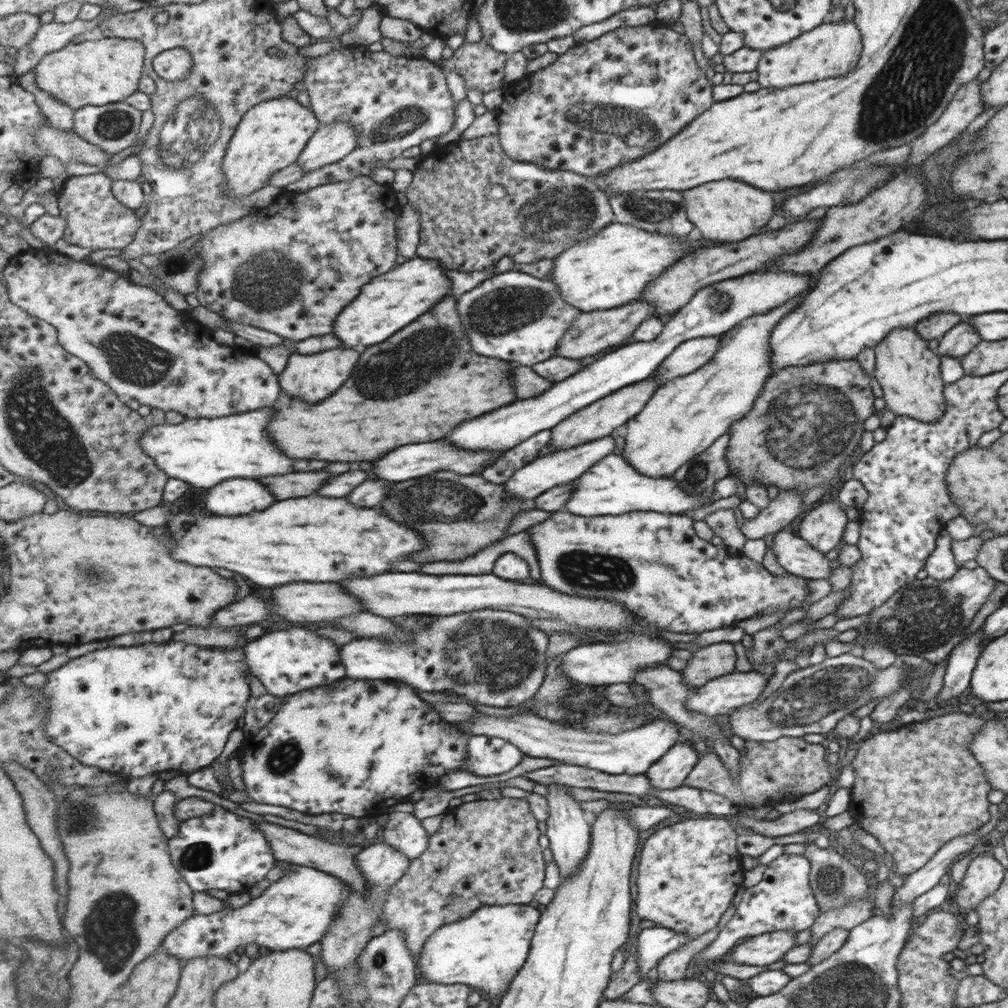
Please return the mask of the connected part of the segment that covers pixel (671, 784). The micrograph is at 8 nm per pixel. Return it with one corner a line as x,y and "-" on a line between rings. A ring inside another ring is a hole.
675,743
644,774
653,791
674,789
685,782
697,761
697,753
690,743

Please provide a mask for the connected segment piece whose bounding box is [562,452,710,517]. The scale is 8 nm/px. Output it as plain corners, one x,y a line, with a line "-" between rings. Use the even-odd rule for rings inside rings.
617,452
601,459
590,470
578,476
574,491
562,510
577,516
617,516
631,511
653,511
681,515
688,510
706,506
710,500
705,495
694,495
684,491
672,477
650,477
639,473

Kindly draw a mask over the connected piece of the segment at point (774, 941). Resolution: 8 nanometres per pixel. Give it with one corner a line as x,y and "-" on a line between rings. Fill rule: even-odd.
775,931
751,937
737,945
729,958
737,964
767,966
782,960
782,956
794,946
793,932

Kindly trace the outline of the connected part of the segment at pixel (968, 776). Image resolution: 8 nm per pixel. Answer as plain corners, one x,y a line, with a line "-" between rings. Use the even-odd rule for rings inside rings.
967,709
962,713
948,713
905,724
897,730
881,731
867,736
855,746
856,754
850,761
855,780
850,788
851,802
847,811
853,821
876,838
881,848
891,856
892,871
898,877
925,866
934,852
954,836
971,833
975,826
989,820
987,792
990,782
985,780
982,765
968,750
968,744
981,727
983,720
975,718
975,713
969,714

